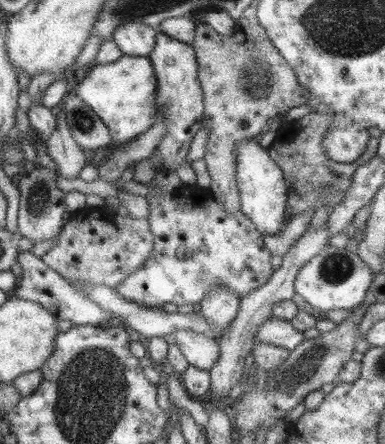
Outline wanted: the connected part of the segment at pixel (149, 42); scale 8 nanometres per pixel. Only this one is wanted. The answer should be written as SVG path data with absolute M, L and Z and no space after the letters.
M121 23L112 32L112 40L122 54L148 57L155 45L156 32L146 23Z

